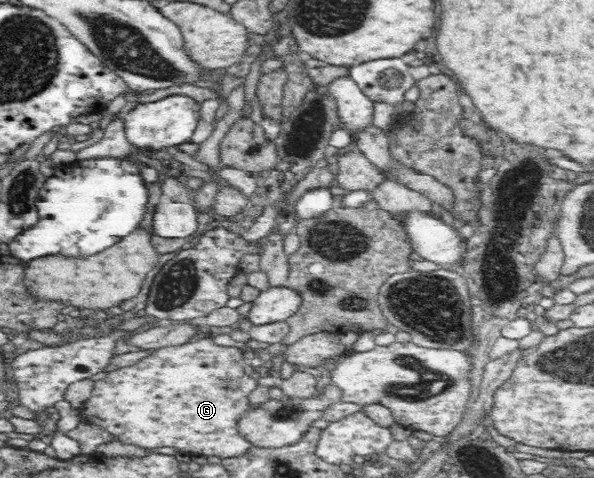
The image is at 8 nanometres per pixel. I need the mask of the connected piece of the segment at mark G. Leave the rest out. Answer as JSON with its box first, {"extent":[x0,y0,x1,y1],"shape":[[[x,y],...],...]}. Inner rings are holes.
{"extent":[79,336,260,459],"shape":[[[208,336],[155,350],[135,365],[111,371],[105,379],[95,381],[90,399],[79,408],[81,422],[97,425],[120,442],[143,449],[174,447],[188,455],[215,455],[221,459],[240,456],[253,445],[239,434],[238,423],[249,409],[249,395],[260,383],[239,365],[239,353],[234,347],[221,347]]]}

